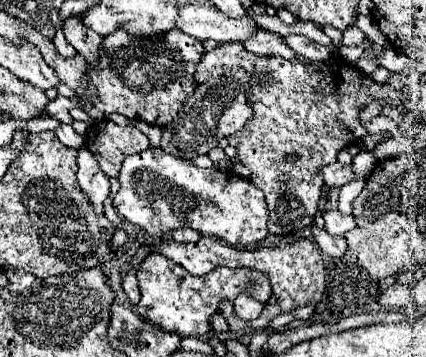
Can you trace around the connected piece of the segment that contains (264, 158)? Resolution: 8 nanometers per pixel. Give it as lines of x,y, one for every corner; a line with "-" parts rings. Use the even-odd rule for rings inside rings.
290,34
282,40
286,46
292,46
296,56
320,62
256,56
248,54
242,44
230,42
206,52
194,74
196,84
220,78
236,68
242,68
250,76
248,88
254,92
250,96
254,114
238,134
228,138
228,144
238,150
240,162
252,172
250,180
264,192
270,210
268,230
274,236
294,234
314,222
324,186
320,168
336,162
336,154
342,148
360,144
368,136
360,122
360,110
366,104
386,98
398,108
400,116
408,116
406,100
390,84
372,80
372,76
360,72
350,62
342,60
342,56
334,58
334,62
326,62
336,54
334,48
316,44
300,34
-
290,156
294,156
294,160
288,160

